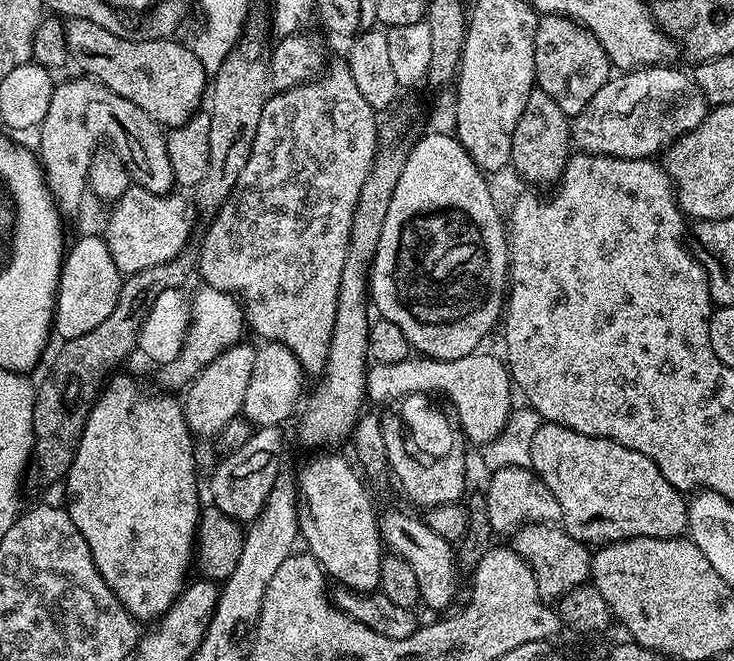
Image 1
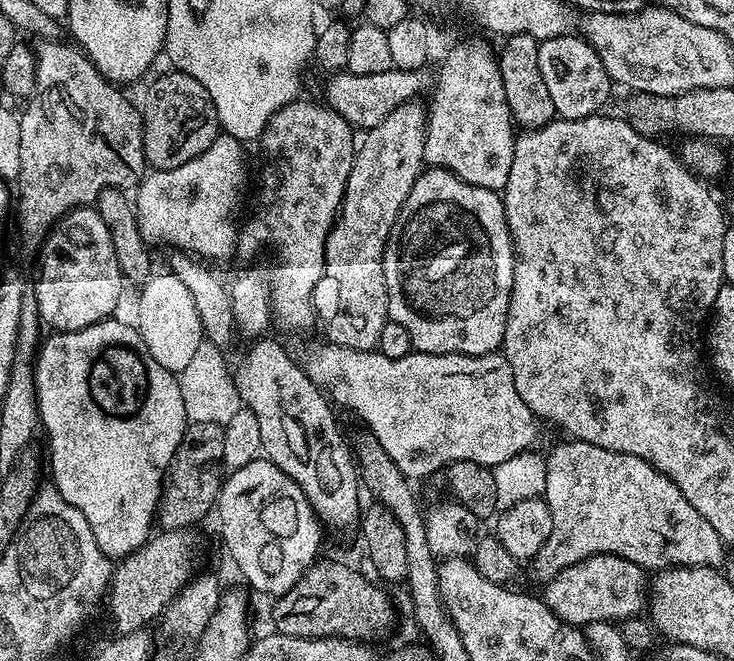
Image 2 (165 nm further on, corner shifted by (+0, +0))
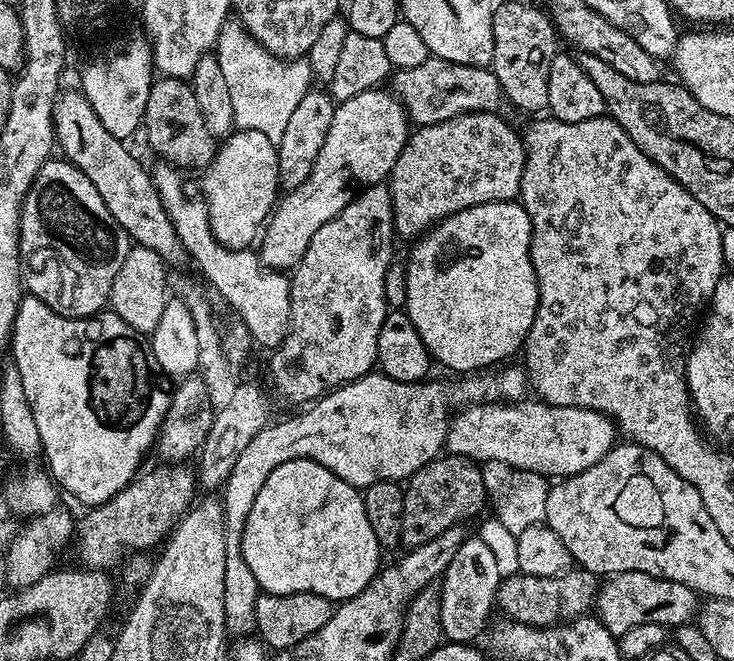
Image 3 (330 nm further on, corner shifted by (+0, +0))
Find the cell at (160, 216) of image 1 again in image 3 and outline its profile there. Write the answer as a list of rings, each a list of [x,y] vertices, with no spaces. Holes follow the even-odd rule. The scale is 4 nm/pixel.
[[[237,129],[219,145],[204,172],[212,236],[230,249],[249,249],[257,241],[280,197],[276,144],[258,130]]]

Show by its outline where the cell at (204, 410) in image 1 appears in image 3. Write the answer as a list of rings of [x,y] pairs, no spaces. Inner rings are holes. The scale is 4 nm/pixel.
[[[383,87],[371,88],[337,104],[334,118],[330,121],[330,131],[326,133],[326,142],[322,142],[322,150],[318,150],[318,162],[314,162],[314,170],[310,170],[310,178],[306,178],[302,186],[287,189],[279,197],[267,223],[263,226],[262,235],[258,240],[260,261],[268,268],[295,269],[306,254],[306,246],[310,246],[310,238],[318,234],[320,227],[333,220],[359,192],[372,188],[375,184],[384,184],[391,177],[392,168],[398,162],[398,154],[402,154],[409,135],[408,113],[404,111],[403,104],[395,95]]]

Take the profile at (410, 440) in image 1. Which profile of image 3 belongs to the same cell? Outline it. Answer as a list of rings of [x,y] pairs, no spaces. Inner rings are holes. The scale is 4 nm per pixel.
[[[478,538],[469,539],[462,546],[458,546],[458,554],[454,554],[454,559],[450,566],[446,566],[442,577],[442,587],[440,588],[440,601],[442,602],[442,630],[444,640],[453,644],[472,644],[489,627],[488,619],[492,616],[492,610],[497,607],[496,595],[502,577],[498,574],[498,562],[494,558],[494,553],[486,547],[486,542]]]

